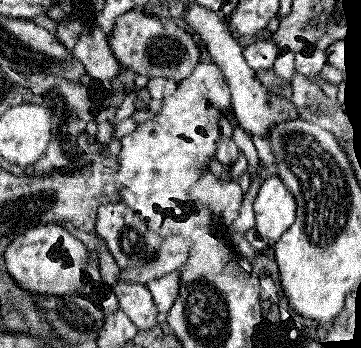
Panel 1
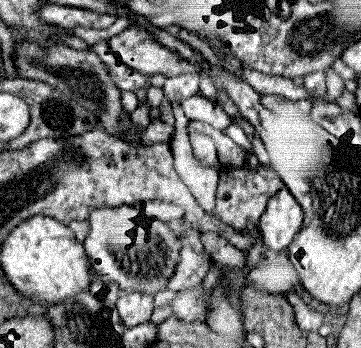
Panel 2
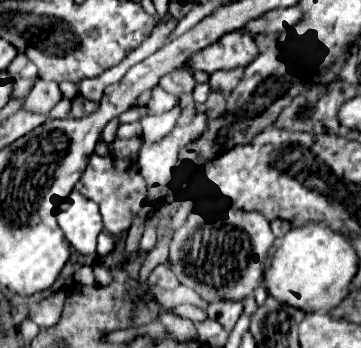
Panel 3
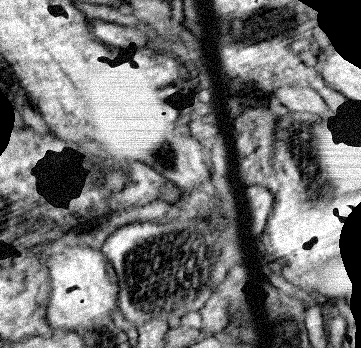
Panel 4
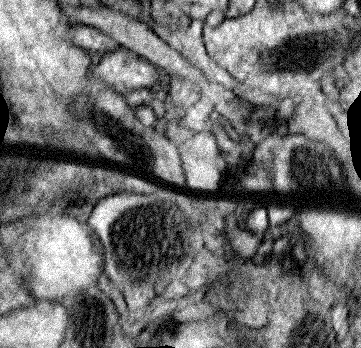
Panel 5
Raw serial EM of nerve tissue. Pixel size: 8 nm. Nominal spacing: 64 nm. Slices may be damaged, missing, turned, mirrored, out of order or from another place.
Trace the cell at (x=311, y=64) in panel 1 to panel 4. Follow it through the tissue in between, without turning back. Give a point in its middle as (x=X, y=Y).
(x=299, y=99)

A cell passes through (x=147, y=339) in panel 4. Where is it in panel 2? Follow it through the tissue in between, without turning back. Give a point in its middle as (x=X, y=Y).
(x=135, y=309)

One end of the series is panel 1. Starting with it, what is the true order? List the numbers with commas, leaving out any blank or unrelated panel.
1, 2, 3, 5, 4

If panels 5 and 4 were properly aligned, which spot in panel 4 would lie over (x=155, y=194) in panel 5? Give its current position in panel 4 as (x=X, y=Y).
(x=172, y=224)

